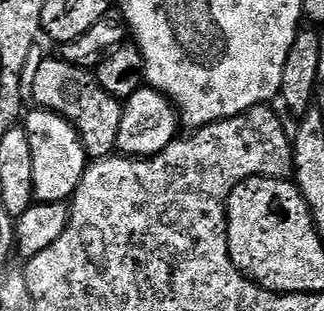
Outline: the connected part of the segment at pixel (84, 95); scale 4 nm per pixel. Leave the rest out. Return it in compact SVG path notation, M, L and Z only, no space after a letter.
M63 59L44 61L32 77L32 97L39 108L62 115L76 128L92 161L103 161L117 152L118 131L124 110L121 102L100 86L95 72L83 65L71 65Z

